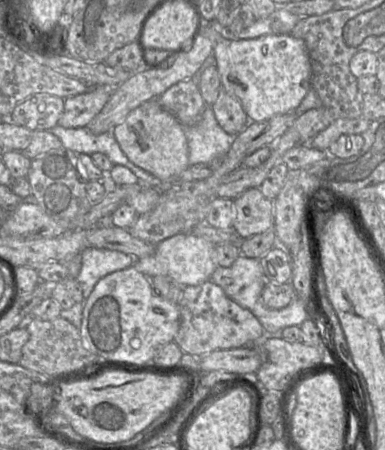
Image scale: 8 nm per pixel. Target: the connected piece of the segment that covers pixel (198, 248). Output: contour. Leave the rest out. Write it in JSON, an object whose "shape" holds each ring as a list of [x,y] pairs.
{"shape":[[[176,234],[156,245],[153,255],[135,259],[134,267],[147,276],[167,276],[182,287],[196,286],[210,280],[217,268],[215,246],[205,238],[193,234]]]}

